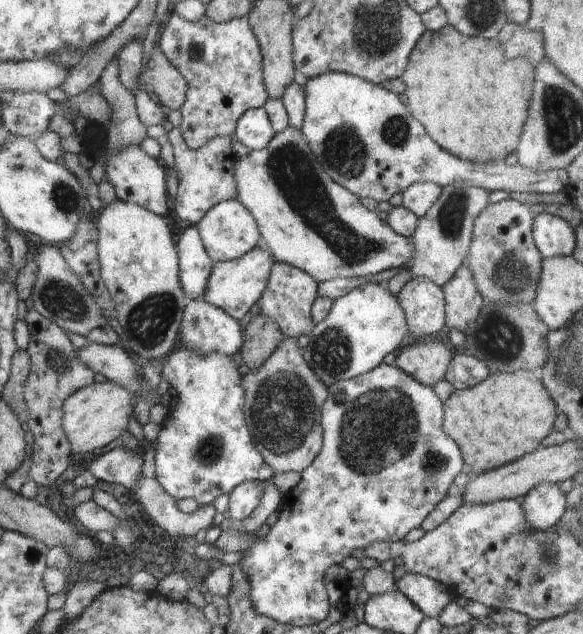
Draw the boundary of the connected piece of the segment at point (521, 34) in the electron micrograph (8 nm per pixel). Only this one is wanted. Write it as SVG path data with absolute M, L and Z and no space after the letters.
M508 21L495 39L509 59L526 57L535 67L545 57L542 31L526 30L525 24Z

